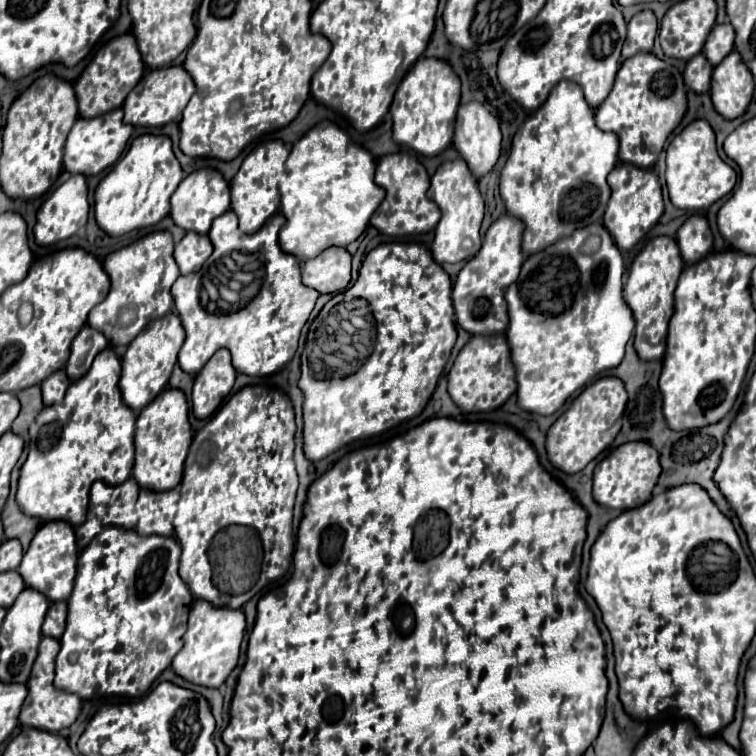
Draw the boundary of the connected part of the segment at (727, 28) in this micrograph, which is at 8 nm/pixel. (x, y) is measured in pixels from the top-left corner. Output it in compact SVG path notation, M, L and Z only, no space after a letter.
M729 22L715 24L715 28L711 30L711 34L705 42L703 54L715 66L715 64L719 64L719 60L723 60L723 56L727 56L733 50L733 42L735 42L733 26Z

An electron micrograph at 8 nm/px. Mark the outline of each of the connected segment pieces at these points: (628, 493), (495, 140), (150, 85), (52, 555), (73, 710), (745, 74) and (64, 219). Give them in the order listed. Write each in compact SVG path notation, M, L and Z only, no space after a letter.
M627 442L615 448L603 462L597 464L593 474L595 502L607 508L621 508L621 510L643 506L651 498L659 474L661 474L661 466L659 466L657 450L647 442Z
M469 102L461 104L457 112L457 122L455 122L455 136L453 136L453 146L461 156L463 150L463 160L471 168L471 174L475 178L483 178L493 170L501 156L501 128L499 120L479 102Z
M169 66L159 70L149 70L141 82L129 92L123 110L125 110L125 124L133 126L165 126L177 118L181 118L183 108L187 106L189 98L195 92L195 84L183 66Z
M63 520L45 522L43 528L35 534L35 540L31 540L29 550L23 554L23 562L17 568L21 578L25 580L25 586L45 594L51 602L67 600L73 590L77 570L77 544L75 544L75 532L73 526Z
M43 638L39 644L39 656L35 660L33 672L29 676L27 688L29 688L29 696L21 708L21 716L19 722L23 726L33 726L39 730L47 730L47 732L59 732L63 728L69 728L77 716L81 712L81 698L63 690L57 690L53 686L53 676L55 676L55 656L59 654L59 640L55 638Z
M731 52L719 66L713 70L713 82L711 82L711 100L715 110L727 118L735 120L739 118L755 90L755 78L751 76L751 70L743 64L739 52Z
M75 174L71 176L65 184L61 184L39 208L37 212L37 224L33 228L35 232L35 242L41 246L49 246L53 242L71 238L79 228L83 228L87 224L87 216L89 216L89 196L87 196L87 182L85 176Z

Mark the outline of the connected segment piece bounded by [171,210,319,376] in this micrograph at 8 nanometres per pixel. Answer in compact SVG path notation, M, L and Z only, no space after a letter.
M227 210L213 222L209 230L213 252L217 252L219 256L227 256L229 252L239 250L245 254L255 252L263 256L265 282L259 294L245 308L230 313L209 313L203 310L199 300L201 281L206 272L204 269L185 276L181 275L175 280L171 288L175 300L175 312L179 314L183 328L187 332L187 340L179 352L179 366L183 368L183 372L197 374L219 348L227 348L233 356L233 368L247 376L269 376L275 370L281 370L295 356L301 328L305 326L319 298L319 292L301 284L299 260L281 250L277 236L283 224L285 216L275 214L271 216L271 220L263 224L259 232L247 236L239 232L238 217L233 210Z

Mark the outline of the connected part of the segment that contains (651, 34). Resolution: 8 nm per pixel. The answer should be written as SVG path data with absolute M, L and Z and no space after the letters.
M651 10L635 14L627 26L627 42L623 46L623 58L631 58L639 52L651 52L657 36L657 18Z

